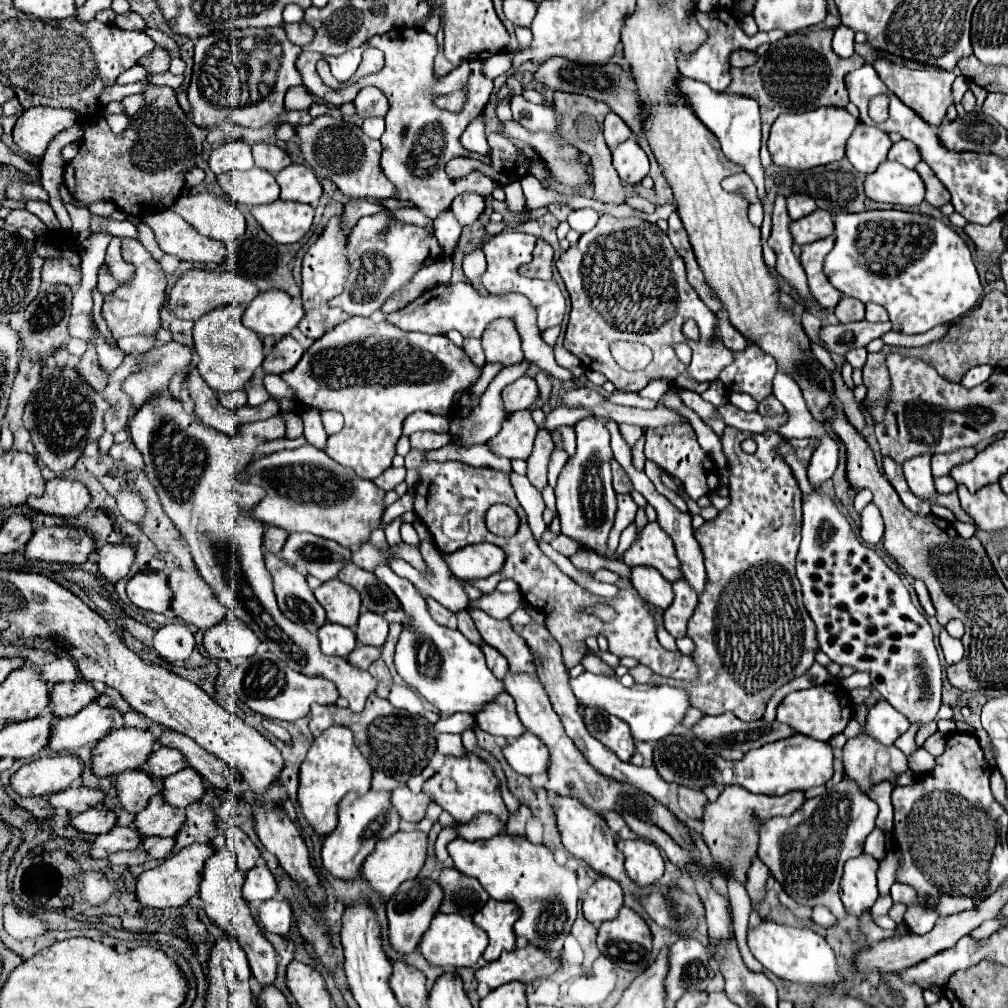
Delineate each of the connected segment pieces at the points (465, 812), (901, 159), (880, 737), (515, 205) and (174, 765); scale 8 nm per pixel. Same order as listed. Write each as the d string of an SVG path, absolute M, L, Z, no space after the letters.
M467 754L465 758L449 756L445 760L445 764L441 766L441 770L435 776L431 776L429 780L425 780L423 792L433 796L435 802L443 810L447 810L459 824L469 822L479 812L493 812L501 820L507 820L507 816L509 816L509 812L503 804L501 792L499 792L499 780L491 772L491 768L485 762L481 762L475 754Z
M899 140L899 142L895 142L891 146L887 160L895 160L895 162L907 166L907 168L915 168L921 162L921 156L919 156L919 150L917 150L917 146L913 142Z
M879 700L867 712L867 734L885 746L893 746L895 740L907 732L909 720L897 712L887 700Z
M513 182L509 186L503 188L505 194L507 194L507 208L511 214L519 214L521 210L525 210L525 196L523 196L523 190L521 190L521 184L519 182Z
M159 748L149 756L149 762L145 762L143 768L153 776L165 778L171 776L173 772L179 772L185 766L187 764L185 760L181 760L181 752L177 752L175 748Z

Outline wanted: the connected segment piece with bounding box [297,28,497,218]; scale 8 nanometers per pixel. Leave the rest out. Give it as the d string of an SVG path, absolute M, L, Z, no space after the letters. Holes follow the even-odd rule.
M393 28L387 34L373 36L371 40L367 40L359 48L353 48L337 58L325 59L330 66L331 73L340 83L347 83L356 72L361 62L363 50L369 46L383 50L385 55L383 70L379 74L371 74L369 78L363 78L355 86L347 86L345 90L331 90L329 86L325 86L321 82L321 78L315 70L317 60L323 58L321 54L301 52L301 56L297 60L297 68L303 76L305 88L311 94L323 98L327 104L333 104L333 106L353 102L353 98L357 96L357 92L363 86L377 86L387 96L389 112L385 116L385 132L381 136L381 144L383 144L381 168L383 168L385 176L395 184L395 188L399 192L397 198L415 202L417 208L425 216L437 218L439 212L447 210L451 206L453 198L463 192L475 192L481 196L489 196L497 188L497 184L493 180L489 180L487 176L483 176L481 172L473 172L473 174L459 178L459 180L451 180L445 174L445 164L451 158L469 156L469 152L459 144L459 136L467 128L467 124L481 114L481 110L489 102L489 94L493 90L493 82L481 72L481 62L467 60L459 68L449 72L447 78L437 80L433 74L434 58L437 48L439 48L435 36L427 34L424 30L417 30L417 28ZM463 84L469 86L469 96L467 96L467 106L459 114L451 114L451 112L441 110L433 104L433 98L455 92Z

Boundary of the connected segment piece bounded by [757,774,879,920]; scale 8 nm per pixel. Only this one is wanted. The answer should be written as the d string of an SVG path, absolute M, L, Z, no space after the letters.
M843 774L843 780L833 786L833 794L821 794L807 800L789 818L771 818L761 824L757 856L795 902L807 906L823 904L837 920L843 920L847 916L839 900L843 864L863 852L863 842L875 828L877 812L877 804Z

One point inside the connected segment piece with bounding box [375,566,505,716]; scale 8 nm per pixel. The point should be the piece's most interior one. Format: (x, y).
(438, 662)

